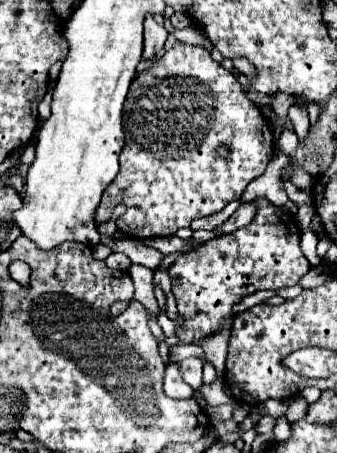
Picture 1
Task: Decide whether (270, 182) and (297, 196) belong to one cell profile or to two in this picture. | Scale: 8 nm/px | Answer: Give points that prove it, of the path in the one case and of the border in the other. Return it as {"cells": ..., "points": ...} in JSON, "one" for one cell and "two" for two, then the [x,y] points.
{"cells":"two","points":[[282,178],[281,182],[284,185],[284,190],[286,191],[286,194],[288,194],[288,198],[299,207]]}

